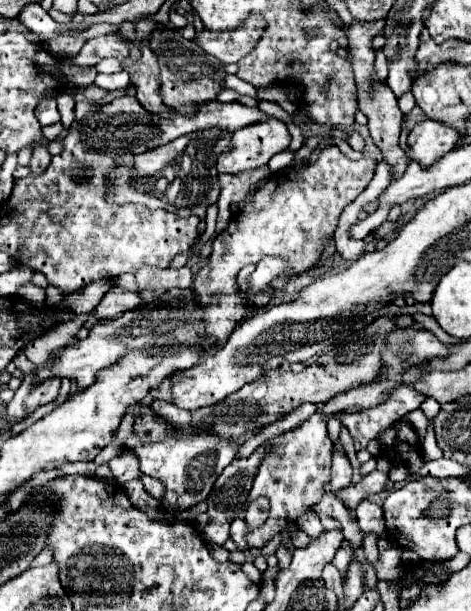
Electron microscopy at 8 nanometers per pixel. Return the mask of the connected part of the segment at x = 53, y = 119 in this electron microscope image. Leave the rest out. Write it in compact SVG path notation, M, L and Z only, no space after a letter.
M44 99L36 105L36 119L40 125L54 125L60 121L60 113L56 107L56 99Z

